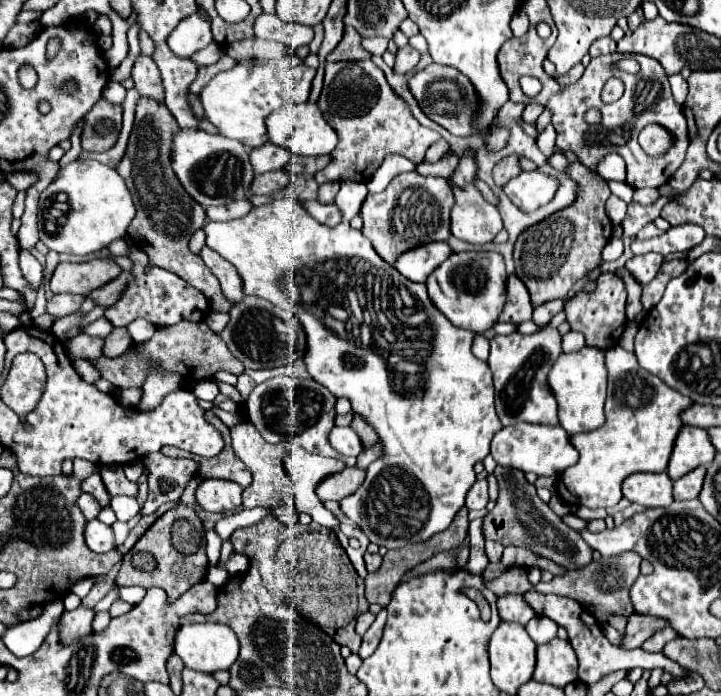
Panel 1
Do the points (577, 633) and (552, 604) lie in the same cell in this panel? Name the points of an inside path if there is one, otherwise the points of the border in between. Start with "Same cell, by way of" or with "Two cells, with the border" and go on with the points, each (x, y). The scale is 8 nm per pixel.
Same cell, by way of (565, 618)

